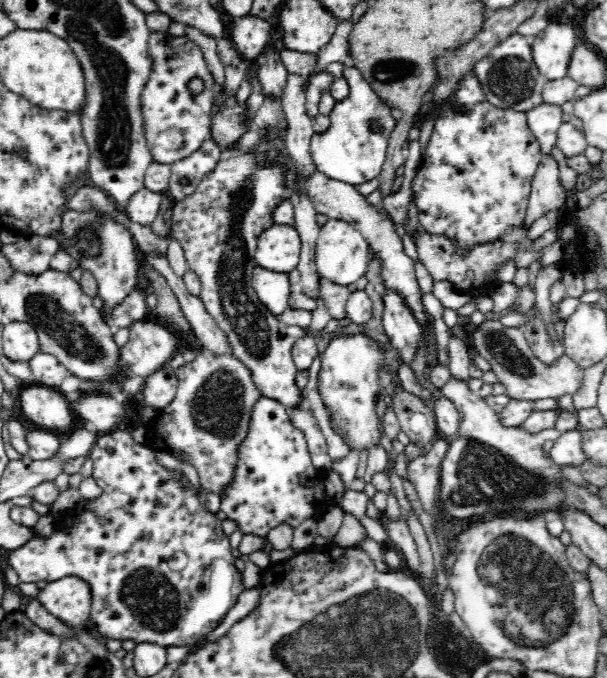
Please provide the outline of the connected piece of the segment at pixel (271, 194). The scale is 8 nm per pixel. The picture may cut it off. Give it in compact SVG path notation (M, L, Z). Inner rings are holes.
M250 153L240 156L225 156L216 165L216 168L212 172L209 172L206 176L204 176L202 182L200 182L195 191L196 192L194 192L194 194L192 194L186 202L173 203L173 213L171 216L172 224L169 232L170 235L174 236L183 247L188 266L199 276L201 281L201 293L199 294L199 297L205 304L205 309L213 318L213 321L216 323L216 327L222 331L222 336L224 336L226 340L228 349L230 349L235 357L240 359L250 371L250 376L252 377L252 380L262 397L271 398L272 400L280 402L280 404L283 404L290 412L294 409L301 409L304 406L308 406L306 397L302 395L302 390L300 389L300 386L297 385L298 368L291 358L290 346L294 344L294 340L296 340L298 336L310 336L311 334L308 330L302 328L301 326L288 326L286 323L282 322L279 315L270 312L270 309L258 298L257 292L251 283L253 270L256 267L256 261L254 261L254 250L256 250L258 237L262 234L262 231L266 230L266 228L273 222L272 213L276 204L280 202L284 195L287 195L287 191L282 188L282 177L278 176L278 169L258 169L258 165L255 164L254 157L250 156Z

